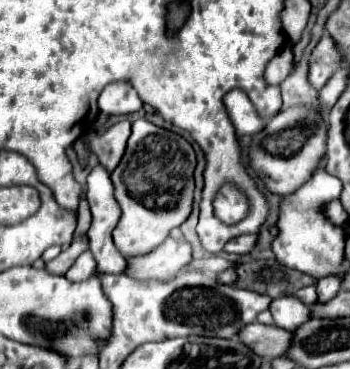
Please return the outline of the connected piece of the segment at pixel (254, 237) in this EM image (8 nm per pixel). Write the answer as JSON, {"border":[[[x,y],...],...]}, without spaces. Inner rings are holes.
{"border":[[[248,234],[248,236],[240,236],[240,238],[230,240],[224,250],[234,252],[234,254],[248,254],[256,246],[256,242],[258,242],[258,234]]]}

